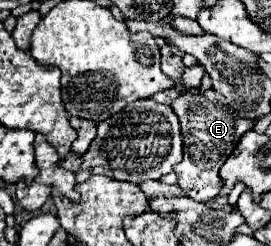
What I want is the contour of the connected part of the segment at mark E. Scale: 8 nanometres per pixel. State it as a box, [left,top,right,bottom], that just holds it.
[171,90,253,202]

